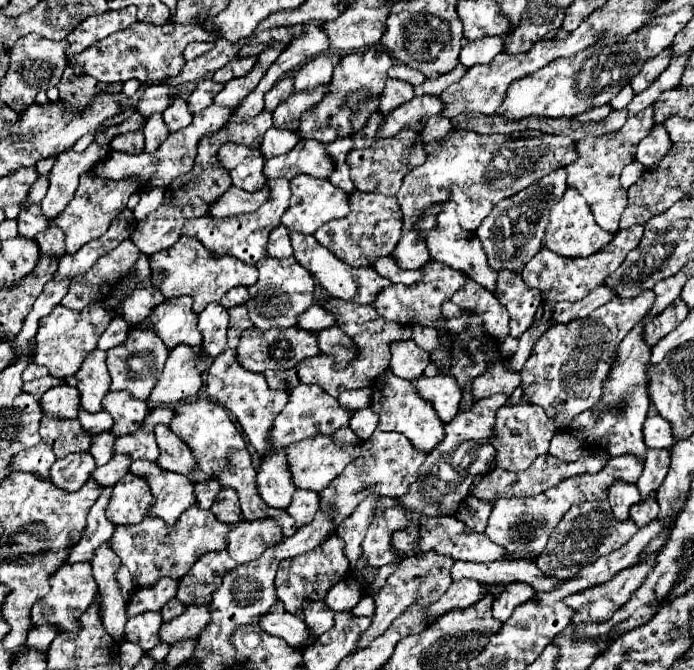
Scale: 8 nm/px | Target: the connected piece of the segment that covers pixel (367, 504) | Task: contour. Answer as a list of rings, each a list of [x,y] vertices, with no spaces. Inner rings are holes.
[[[367,496],[367,500],[363,504],[359,504],[359,508],[347,518],[343,520],[343,524],[337,528],[337,536],[345,542],[345,556],[351,564],[351,568],[355,568],[357,560],[361,558],[361,542],[365,538],[365,532],[371,524],[371,504],[375,504],[379,496]]]

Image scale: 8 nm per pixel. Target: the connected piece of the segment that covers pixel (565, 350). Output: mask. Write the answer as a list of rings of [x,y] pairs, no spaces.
[[[653,290],[641,292],[631,300],[613,298],[583,320],[551,326],[549,332],[537,340],[521,370],[523,400],[541,406],[557,428],[569,428],[577,414],[591,410],[603,396],[611,366],[617,362],[617,348],[631,328],[643,320],[647,308],[651,308],[651,300],[655,300]]]

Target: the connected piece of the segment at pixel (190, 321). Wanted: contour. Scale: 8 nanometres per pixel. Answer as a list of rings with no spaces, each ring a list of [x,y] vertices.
[[[179,296],[179,300],[165,300],[159,308],[155,308],[155,312],[151,312],[151,328],[155,328],[155,334],[169,348],[175,348],[177,344],[191,344],[195,348],[201,346],[203,336],[197,328],[197,314],[193,314],[191,306],[191,296]]]

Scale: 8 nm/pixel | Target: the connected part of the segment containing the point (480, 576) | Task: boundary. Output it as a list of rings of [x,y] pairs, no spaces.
[[[495,560],[495,562],[455,562],[451,568],[451,578],[453,582],[463,580],[463,578],[471,578],[471,580],[479,580],[479,582],[527,582],[529,586],[533,586],[533,590],[541,590],[541,592],[549,592],[553,588],[557,588],[557,584],[561,584],[559,580],[547,580],[547,576],[543,576],[543,572],[539,572],[539,568],[535,568],[533,562],[527,560]]]

